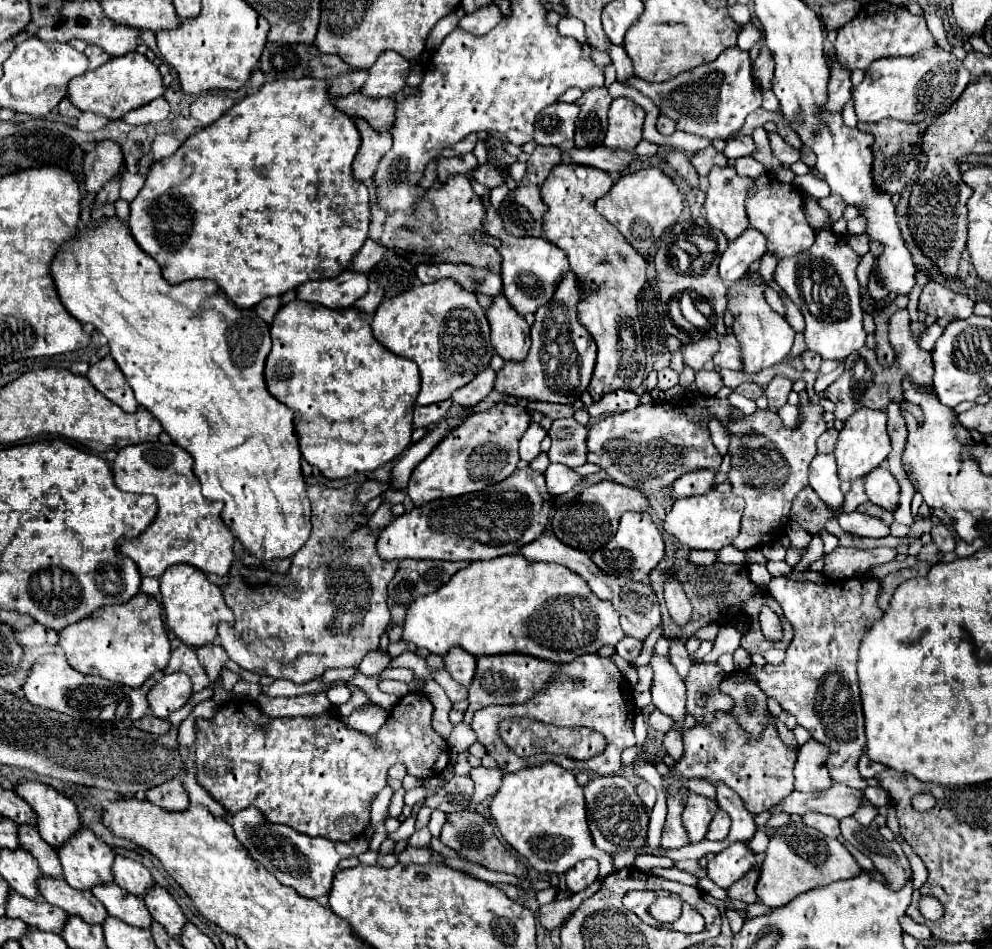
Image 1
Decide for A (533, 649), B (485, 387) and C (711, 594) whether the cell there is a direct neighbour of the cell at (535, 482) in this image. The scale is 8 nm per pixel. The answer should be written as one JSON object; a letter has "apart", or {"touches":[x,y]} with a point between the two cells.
{"A":{"touches":[492,558]},"B":"apart","C":"apart"}

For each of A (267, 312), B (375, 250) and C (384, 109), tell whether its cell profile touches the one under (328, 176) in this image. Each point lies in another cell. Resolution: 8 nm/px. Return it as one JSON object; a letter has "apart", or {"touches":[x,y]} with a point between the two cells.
{"A":{"touches":[264,298]},"B":{"touches":[357,251]},"C":{"touches":[340,110]}}

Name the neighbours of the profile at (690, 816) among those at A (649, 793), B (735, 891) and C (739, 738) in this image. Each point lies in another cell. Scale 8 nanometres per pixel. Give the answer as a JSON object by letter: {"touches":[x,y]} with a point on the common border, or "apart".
{"A":"apart","B":"apart","C":{"touches":[681,819]}}

